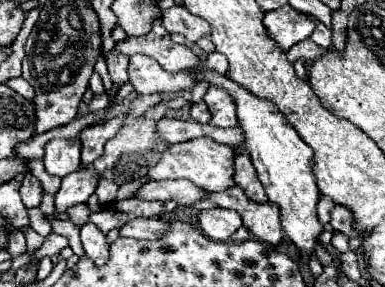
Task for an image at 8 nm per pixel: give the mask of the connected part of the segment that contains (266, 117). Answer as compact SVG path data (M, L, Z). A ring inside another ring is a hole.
M208 71L206 79L210 81L210 85L226 89L236 99L238 125L244 129L246 137L242 145L252 157L252 163L258 171L260 181L264 183L268 199L280 207L282 229L286 237L298 247L300 253L314 255L314 245L318 243L318 237L324 231L324 227L316 215L320 191L316 185L316 175L312 171L314 165L312 149L298 137L298 133L286 123L284 115L278 113L278 109L270 101L254 97L250 91L246 91L232 79L218 75L214 71Z

